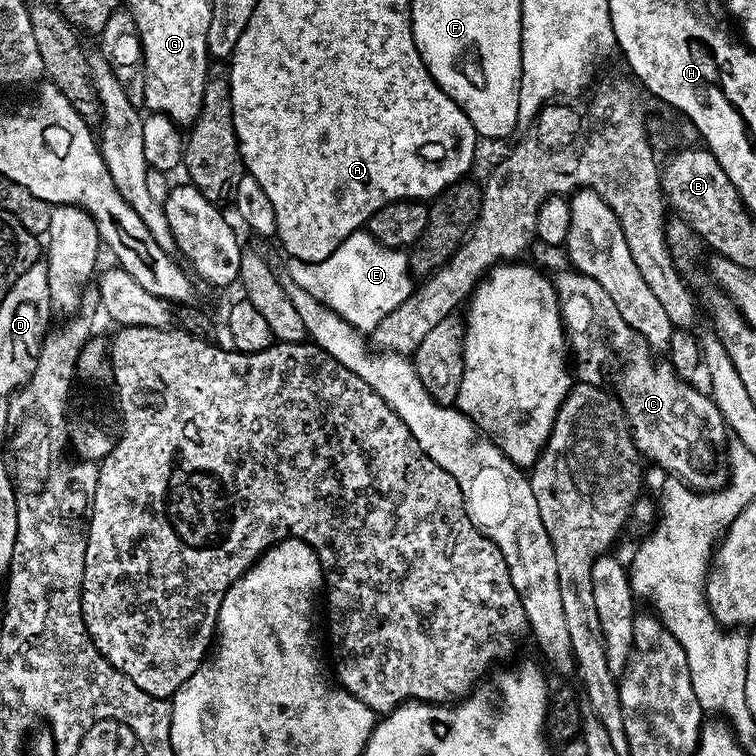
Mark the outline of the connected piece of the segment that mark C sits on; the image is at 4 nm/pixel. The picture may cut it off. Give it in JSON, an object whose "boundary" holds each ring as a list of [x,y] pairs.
{"boundary":[[[570,268],[557,271],[552,281],[556,297],[559,298],[560,316],[563,318],[564,329],[569,337],[577,381],[601,385],[603,383],[601,381],[602,364],[623,364],[614,378],[612,388],[617,400],[623,406],[628,429],[631,431],[633,442],[640,449],[641,457],[648,459],[649,456],[656,464],[668,460],[664,464],[668,474],[687,478],[688,487],[696,489],[697,492],[715,492],[725,487],[730,479],[730,467],[728,468],[727,462],[724,461],[724,439],[729,438],[730,432],[711,395],[700,396],[698,389],[691,388],[693,386],[691,383],[681,380],[673,372],[671,363],[664,362],[664,364],[656,365],[652,358],[654,352],[648,340],[634,331],[622,318],[622,313],[615,305],[614,298],[607,294],[598,282]]]}

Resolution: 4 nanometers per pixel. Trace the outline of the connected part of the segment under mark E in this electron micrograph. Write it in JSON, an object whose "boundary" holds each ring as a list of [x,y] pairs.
{"boundary":[[[367,230],[350,234],[321,264],[297,263],[294,282],[310,294],[320,297],[350,326],[371,334],[392,310],[406,302],[414,291],[413,273],[408,266],[409,253],[379,244]]]}

